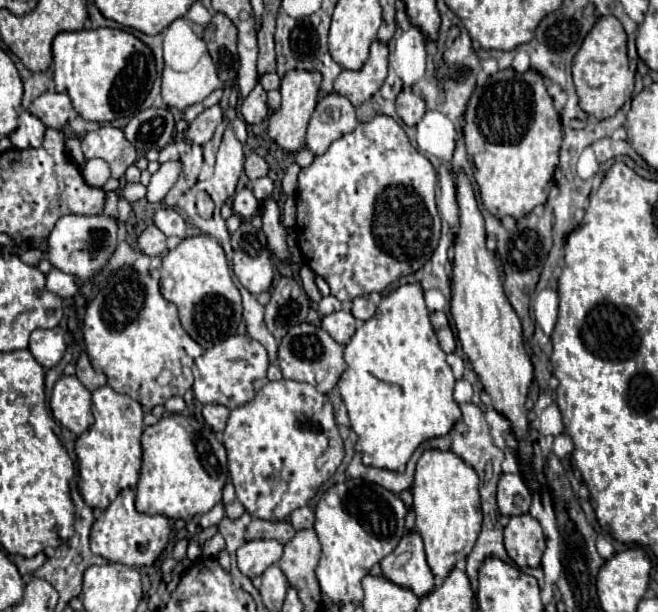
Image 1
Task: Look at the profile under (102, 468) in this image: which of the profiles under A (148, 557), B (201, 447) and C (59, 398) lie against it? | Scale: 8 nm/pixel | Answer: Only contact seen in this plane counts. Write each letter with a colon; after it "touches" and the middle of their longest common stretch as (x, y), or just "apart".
A: touches (116, 495)
B: touches (141, 457)
C: touches (91, 413)

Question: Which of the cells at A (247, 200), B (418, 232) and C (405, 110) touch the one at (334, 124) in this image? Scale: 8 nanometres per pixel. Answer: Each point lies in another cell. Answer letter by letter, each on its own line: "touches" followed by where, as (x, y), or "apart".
A: apart
B: touches (338, 138)
C: apart

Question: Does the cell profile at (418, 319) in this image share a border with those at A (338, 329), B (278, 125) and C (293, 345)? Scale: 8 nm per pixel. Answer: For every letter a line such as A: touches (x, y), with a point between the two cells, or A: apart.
A: touches (353, 334)
B: apart
C: touches (345, 368)

